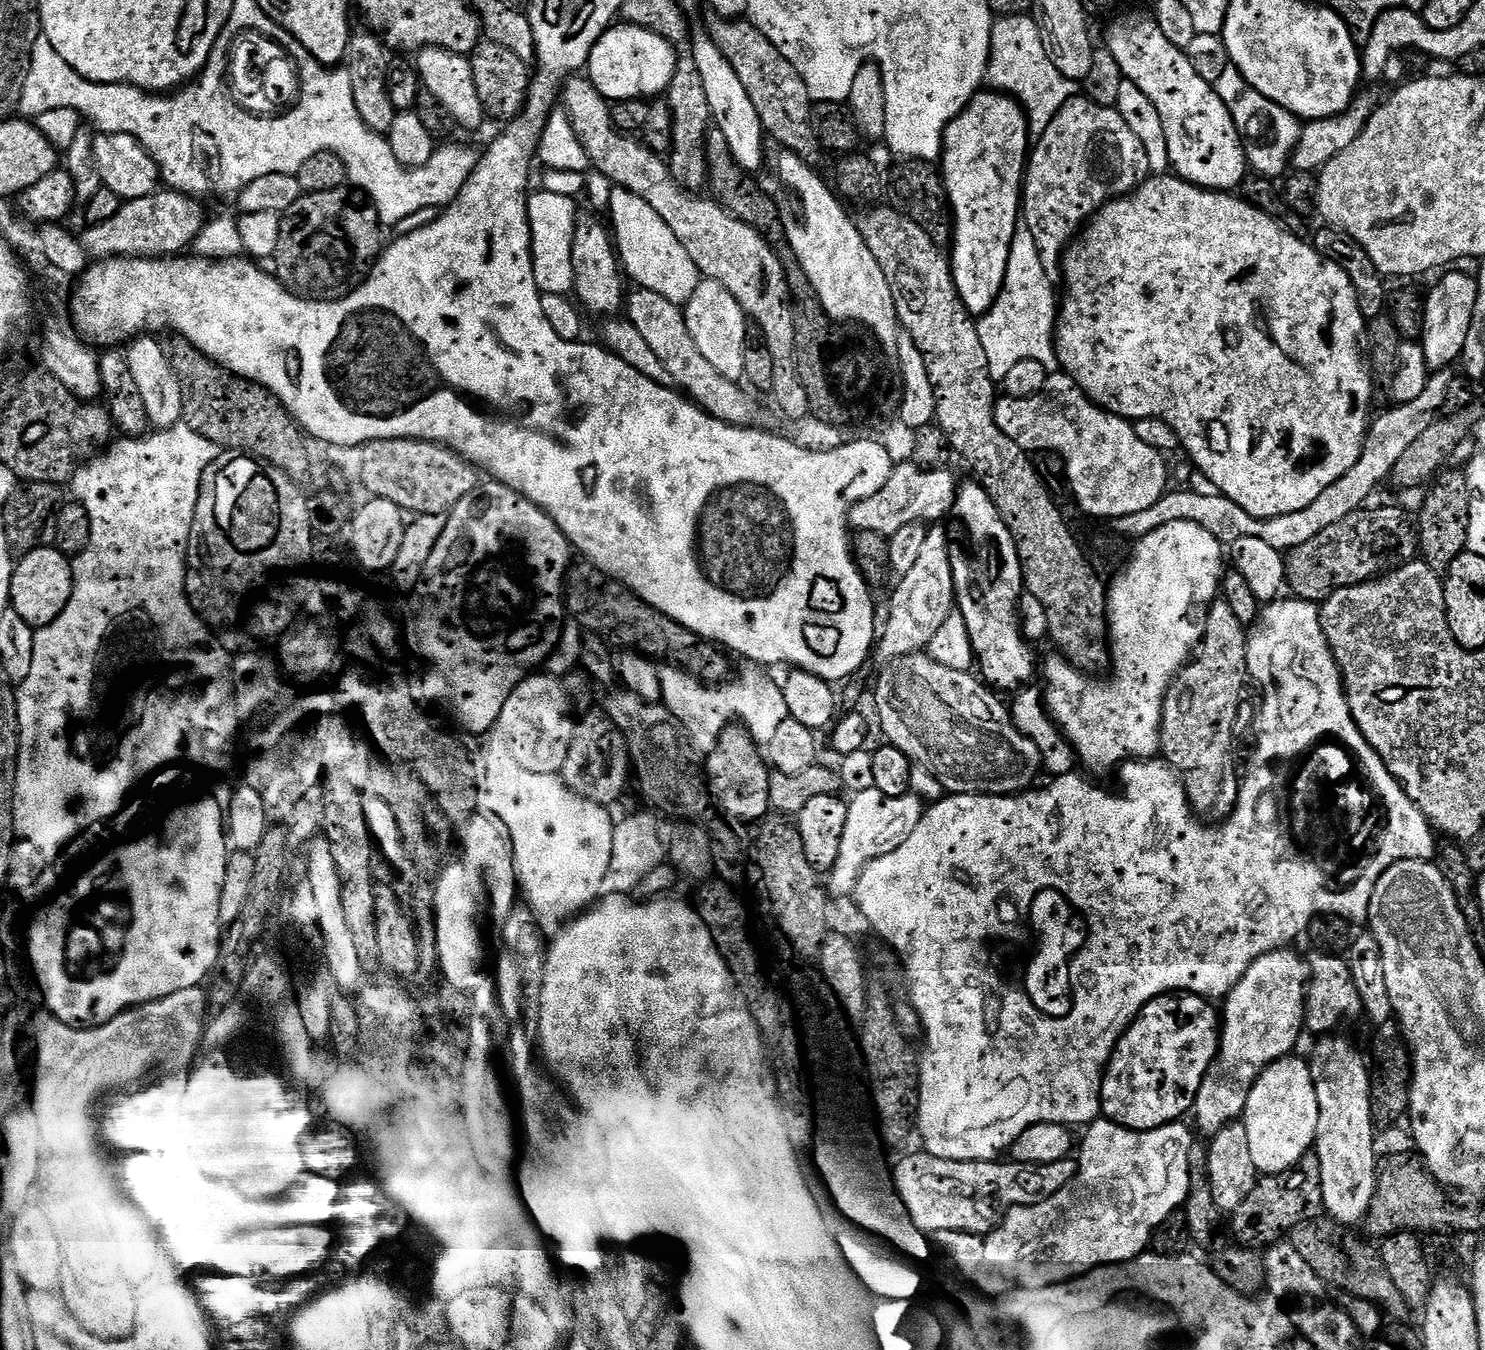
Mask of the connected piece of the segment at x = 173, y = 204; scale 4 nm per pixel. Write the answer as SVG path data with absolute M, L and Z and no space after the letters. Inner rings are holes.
M162 188L145 198L125 201L112 218L85 227L86 230L80 234L81 244L94 258L111 255L169 256L181 253L195 241L206 223L206 215L197 200L189 193Z

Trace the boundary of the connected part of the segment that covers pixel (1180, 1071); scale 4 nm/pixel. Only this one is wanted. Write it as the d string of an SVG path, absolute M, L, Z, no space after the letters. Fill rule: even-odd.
M1196 990L1154 998L1125 1032L1122 1048L1128 1051L1128 1061L1124 1064L1128 1093L1124 1096L1124 1108L1132 1119L1129 1121L1145 1128L1157 1128L1159 1124L1183 1121L1187 1117L1184 1115L1197 1107L1204 1079L1209 1079L1222 1041L1221 1013L1216 1013L1207 998Z

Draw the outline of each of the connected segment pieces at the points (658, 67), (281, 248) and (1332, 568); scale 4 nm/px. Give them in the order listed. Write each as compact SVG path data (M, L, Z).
M620 22L609 28L602 38L598 38L586 65L586 75L598 91L604 95L605 100L609 102L656 98L668 91L670 78L674 78L677 55L677 49L671 40L665 40L663 36L640 28L637 24Z
M355 186L303 193L289 209L283 212L280 224L281 233L278 235L277 250L274 255L275 275L289 289L299 290L304 294L340 294L349 286L361 283L372 271L374 261L386 244L386 239L384 240L386 228L380 222L375 204L369 200L366 193Z
M1388 504L1385 508L1372 508L1365 506L1358 509L1354 514L1346 514L1342 522L1334 522L1334 526L1326 526L1322 534L1314 534L1310 542L1302 542L1302 546L1291 549L1287 553L1288 576L1300 588L1305 588L1305 593L1313 597L1321 598L1327 592L1339 593L1342 588L1352 588L1356 584L1364 584L1383 573L1391 572L1392 569L1407 564L1418 556L1418 528L1412 520L1400 508Z

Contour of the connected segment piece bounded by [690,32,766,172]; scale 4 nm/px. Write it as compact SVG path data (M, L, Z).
M704 32L695 36L696 33L690 40L690 54L694 62L698 62L698 70L702 73L702 82L706 86L706 98L710 98L715 127L720 128L722 134L726 134L726 148L730 155L744 169L756 172L764 160L764 123L758 118L758 110L754 110L754 102L750 102L750 94L742 84L742 78L738 78L734 66L715 39Z

